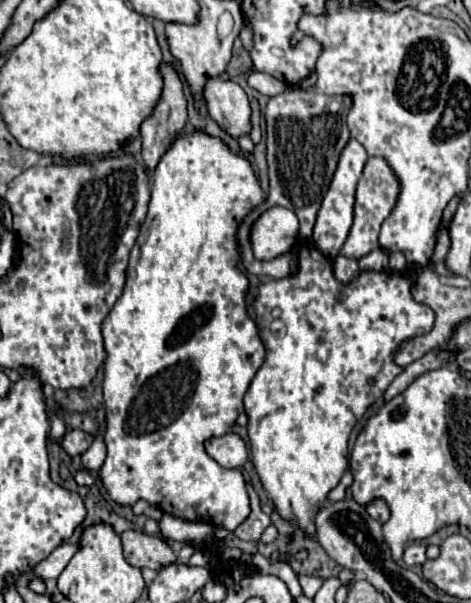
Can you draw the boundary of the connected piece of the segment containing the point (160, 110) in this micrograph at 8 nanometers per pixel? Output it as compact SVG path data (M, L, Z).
M161 63L159 73L163 77L163 89L161 89L161 97L153 109L153 113L141 123L139 131L141 131L141 159L147 165L149 171L153 171L157 167L157 161L161 159L161 153L165 153L165 149L169 147L169 141L173 141L173 133L181 133L185 129L187 123L187 99L183 95L183 81L181 75L175 71L173 63Z

